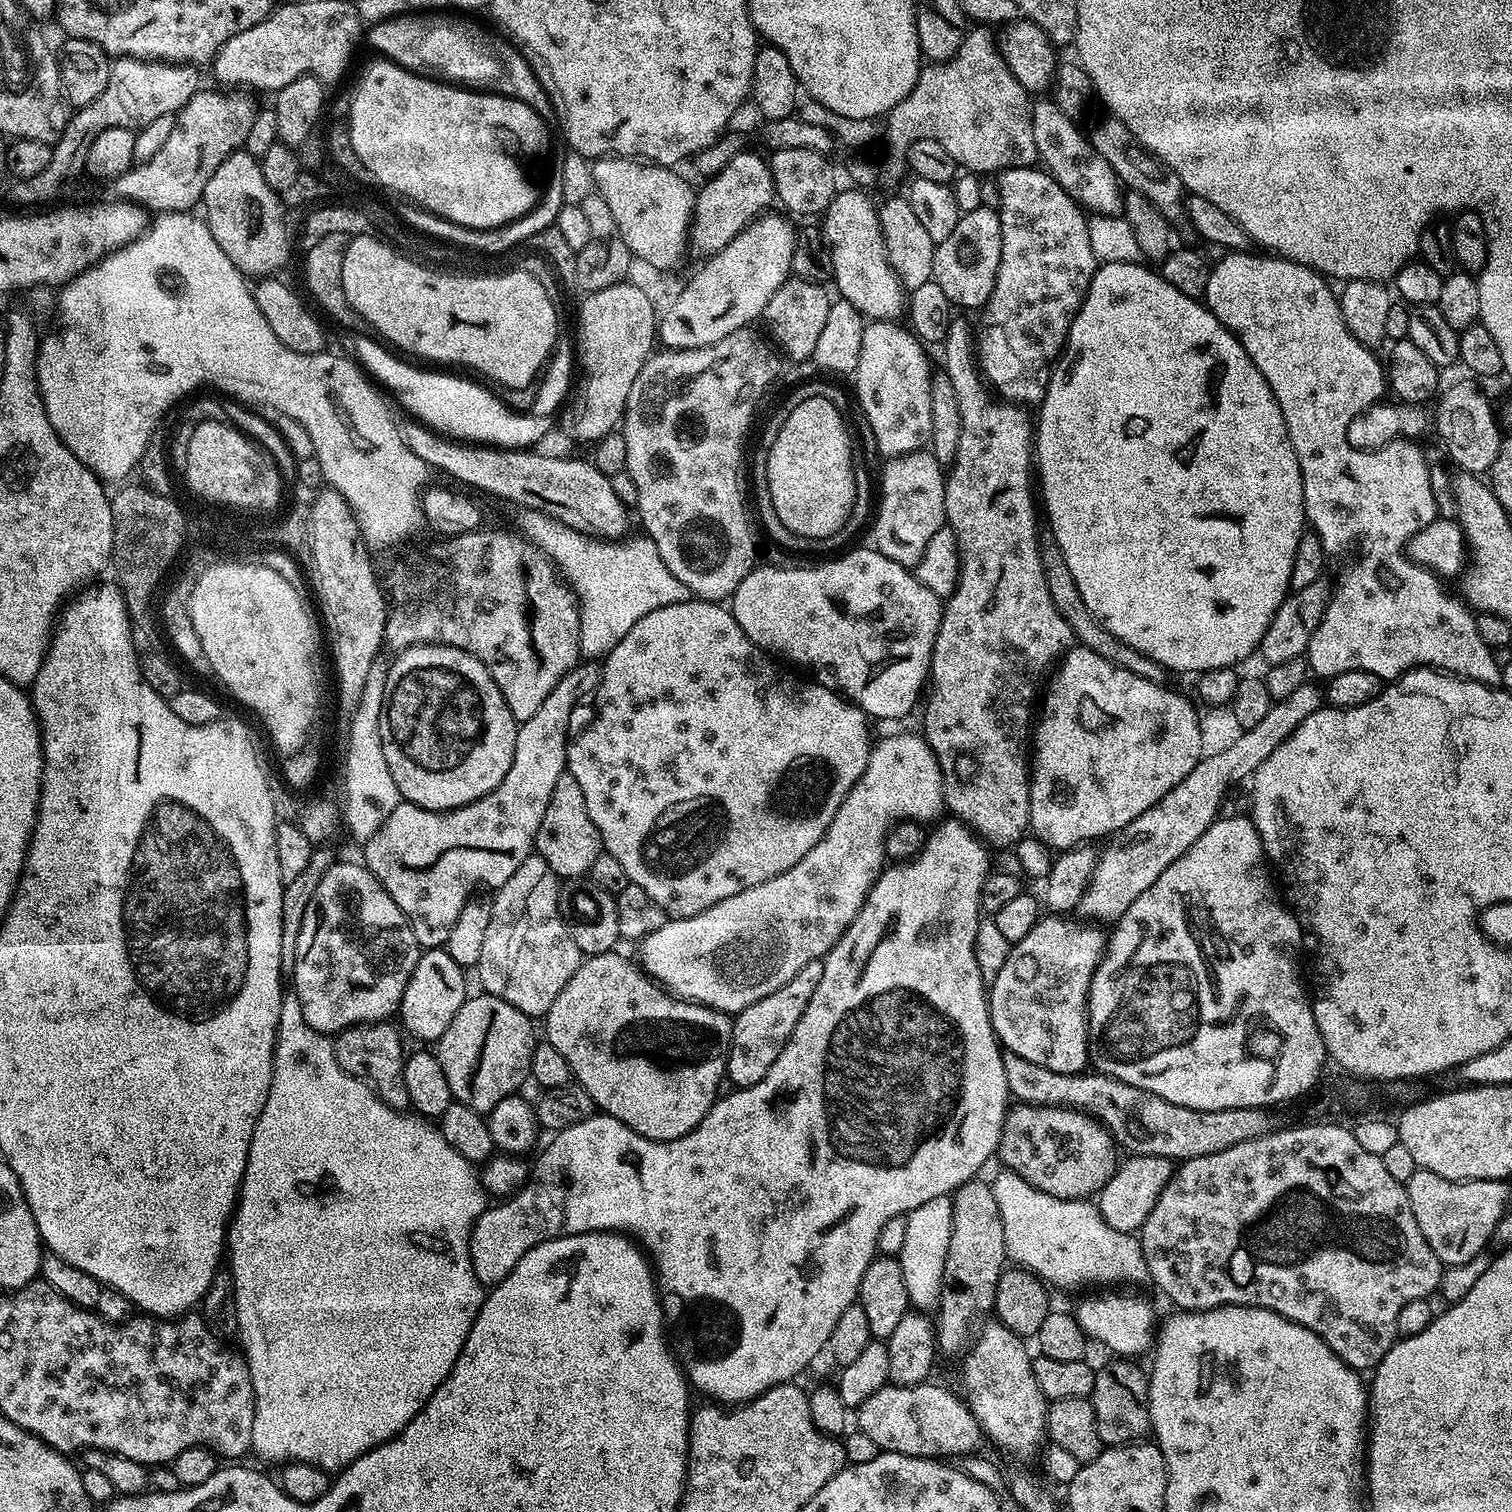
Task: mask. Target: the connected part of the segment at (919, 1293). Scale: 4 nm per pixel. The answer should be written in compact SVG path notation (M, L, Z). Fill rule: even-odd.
M952 1196L930 1198L930 1202L922 1202L922 1206L908 1213L907 1217L906 1242L902 1242L898 1259L902 1266L902 1278L906 1278L908 1303L916 1310L932 1310L940 1303L946 1250L950 1250Z

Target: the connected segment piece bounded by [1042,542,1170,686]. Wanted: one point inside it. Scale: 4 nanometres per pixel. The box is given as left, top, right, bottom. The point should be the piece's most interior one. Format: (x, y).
(1090, 634)

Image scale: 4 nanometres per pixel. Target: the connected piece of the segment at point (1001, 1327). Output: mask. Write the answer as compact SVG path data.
M985 1323L979 1329L974 1343L967 1349L966 1355L963 1357L963 1360L965 1359L964 1388L968 1391L966 1403L969 1410L974 1414L976 1421L980 1424L981 1433L987 1439L989 1436L1000 1448L1009 1448L1012 1452L1024 1452L1031 1444L1038 1443L1037 1445L1039 1445L1045 1439L1044 1423L1048 1417L1049 1401L1045 1400L1032 1373L1033 1357L1028 1356L1028 1348L1024 1345L1027 1343L1021 1337L1013 1334L1005 1324L991 1323Z

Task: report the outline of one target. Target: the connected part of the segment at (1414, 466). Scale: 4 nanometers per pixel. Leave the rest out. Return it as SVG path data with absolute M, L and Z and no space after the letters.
M1252 250L1229 251L1227 254L1224 254L1224 257L1217 264L1215 261L1211 265L1210 282L1206 282L1206 290L1202 300L1206 307L1212 311L1214 318L1218 318L1218 322L1222 322L1222 326L1226 326L1226 330L1236 336L1240 345L1246 350L1246 354L1250 354L1254 366L1258 366L1262 378L1266 378L1266 382L1282 410L1282 418L1286 422L1288 437L1294 446L1294 454L1298 458L1298 466L1302 470L1304 519L1307 527L1318 537L1325 553L1329 557L1348 556L1351 552L1356 552L1357 558L1360 559L1354 561L1337 578L1336 588L1334 584L1328 597L1328 605L1318 622L1318 626L1314 630L1314 634L1310 638L1306 659L1311 675L1313 677L1321 676L1321 678L1327 678L1337 676L1338 674L1346 674L1346 670L1366 670L1370 674L1380 677L1381 681L1391 682L1399 678L1403 672L1411 672L1413 668L1435 668L1445 674L1458 676L1462 680L1473 680L1479 684L1487 684L1489 686L1499 685L1502 666L1498 662L1494 662L1492 649L1489 648L1486 642L1482 642L1482 634L1478 634L1478 626L1476 625L1476 616L1473 609L1459 595L1456 595L1457 597L1451 596L1440 585L1443 584L1441 577L1423 568L1421 564L1415 564L1406 551L1408 541L1411 540L1412 536L1418 534L1426 526L1430 526L1430 522L1438 519L1434 494L1430 490L1430 474L1428 473L1430 460L1424 457L1423 450L1416 445L1419 443L1413 442L1408 438L1392 440L1384 448L1377 448L1374 452L1358 450L1354 446L1350 446L1348 441L1348 431L1350 430L1352 419L1360 412L1365 412L1372 404L1379 404L1385 399L1385 365L1381 361L1380 364L1376 361L1376 356L1372 353L1375 351L1369 345L1358 342L1358 338L1354 338L1354 334L1350 334L1350 330L1342 318L1342 310L1340 309L1337 293L1334 291L1334 288L1332 292L1331 286L1333 287L1333 285L1325 277L1312 268L1302 266L1293 260L1285 260L1282 256L1275 254L1260 255L1264 256L1255 256Z

